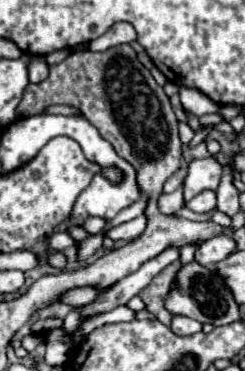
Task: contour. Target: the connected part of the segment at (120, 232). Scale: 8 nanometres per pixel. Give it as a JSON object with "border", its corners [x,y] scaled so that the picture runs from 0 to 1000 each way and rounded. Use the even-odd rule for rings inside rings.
{"border":[[[576,577],[567,588],[551,588],[535,598],[510,598],[510,604],[478,609],[478,615],[461,615],[437,636],[461,642],[469,652],[478,647],[543,647],[543,642],[559,642],[592,620],[592,609],[600,609],[600,582]]]}

